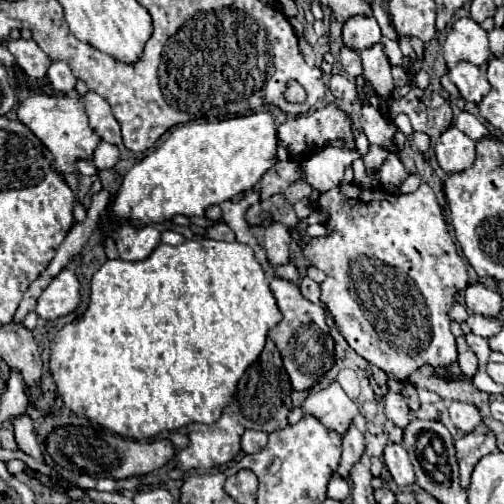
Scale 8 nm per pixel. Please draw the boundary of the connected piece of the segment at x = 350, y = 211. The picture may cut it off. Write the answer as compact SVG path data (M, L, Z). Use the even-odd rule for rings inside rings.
M342 182L320 196L316 210L326 216L326 226L336 232L330 238L314 238L304 254L316 268L326 272L320 300L330 310L350 348L404 386L410 386L410 374L426 364L450 368L458 360L458 352L450 332L448 308L454 302L454 292L468 286L468 274L432 188L422 184L412 194L394 196L384 190L364 192L356 184Z

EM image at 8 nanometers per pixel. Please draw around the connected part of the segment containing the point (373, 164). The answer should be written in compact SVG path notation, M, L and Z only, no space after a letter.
M370 144L370 148L368 148L366 156L362 156L364 166L366 166L366 170L368 170L368 176L374 176L374 174L378 172L378 168L386 162L386 156L388 156L388 154L390 154L388 150L384 150L384 148L380 148L380 146Z

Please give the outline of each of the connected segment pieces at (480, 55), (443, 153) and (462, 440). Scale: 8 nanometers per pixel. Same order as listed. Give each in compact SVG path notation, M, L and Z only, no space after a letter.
M458 18L452 24L442 46L442 54L448 68L456 66L458 62L484 66L492 58L488 48L488 34L472 18Z
M450 126L434 144L436 160L448 174L468 170L476 158L476 144L456 126Z
M468 432L456 440L456 458L460 466L460 482L466 490L470 484L470 474L476 462L496 450L496 436L492 432Z

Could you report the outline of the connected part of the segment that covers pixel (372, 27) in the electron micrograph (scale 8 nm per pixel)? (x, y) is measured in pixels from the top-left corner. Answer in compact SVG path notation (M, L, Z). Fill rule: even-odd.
M362 14L348 18L342 32L344 32L344 44L352 50L370 48L376 42L380 42L380 38L382 38L382 32L380 32L376 18L374 16L362 16Z

